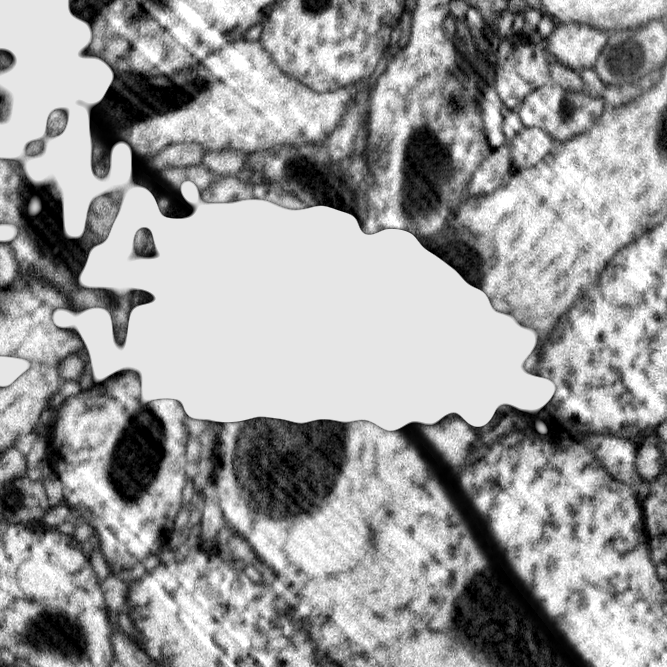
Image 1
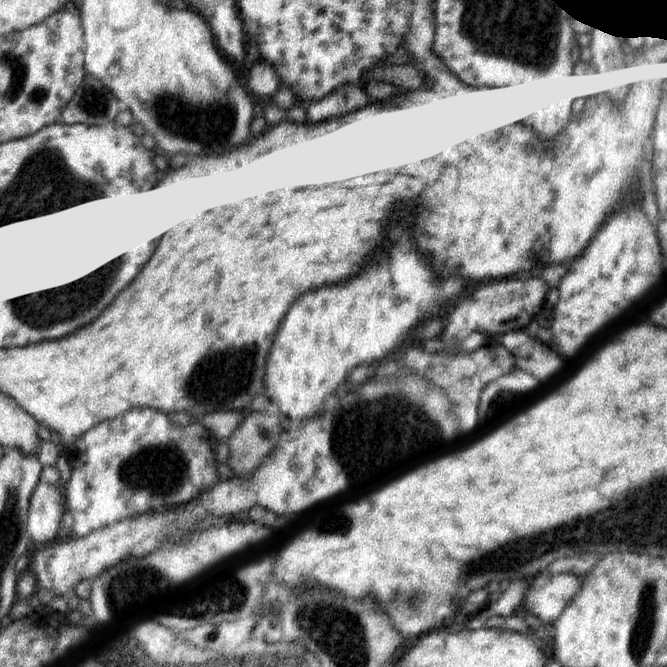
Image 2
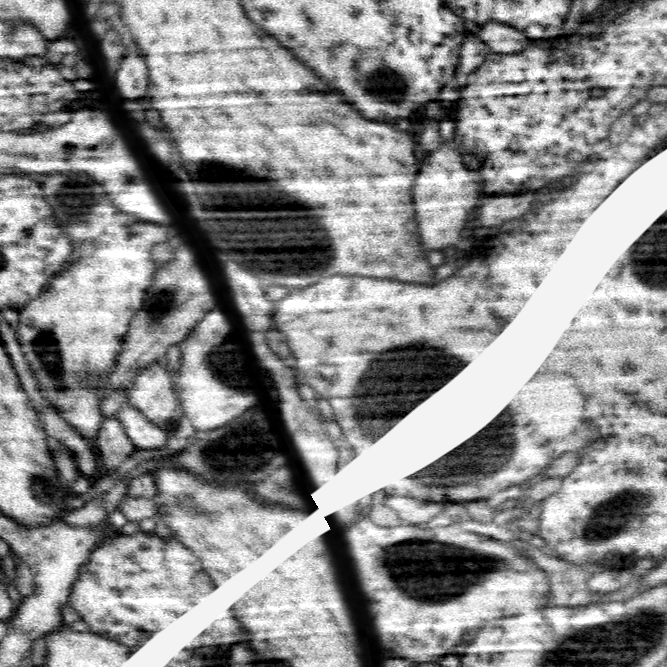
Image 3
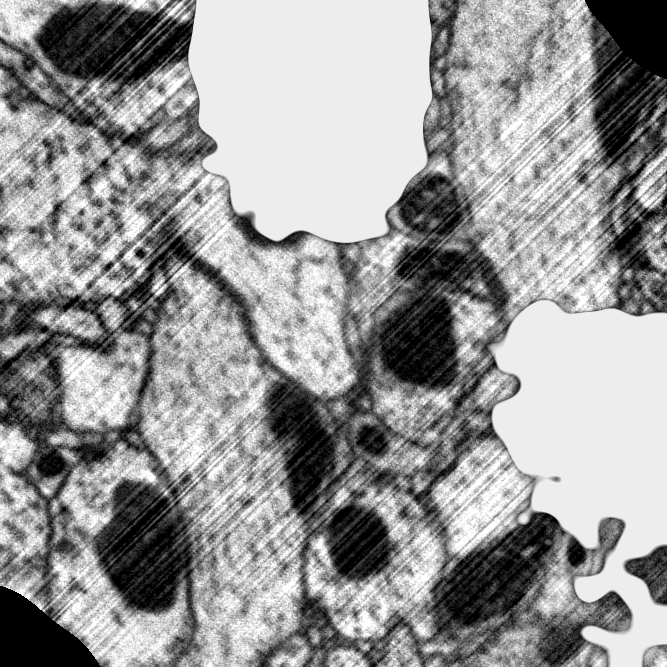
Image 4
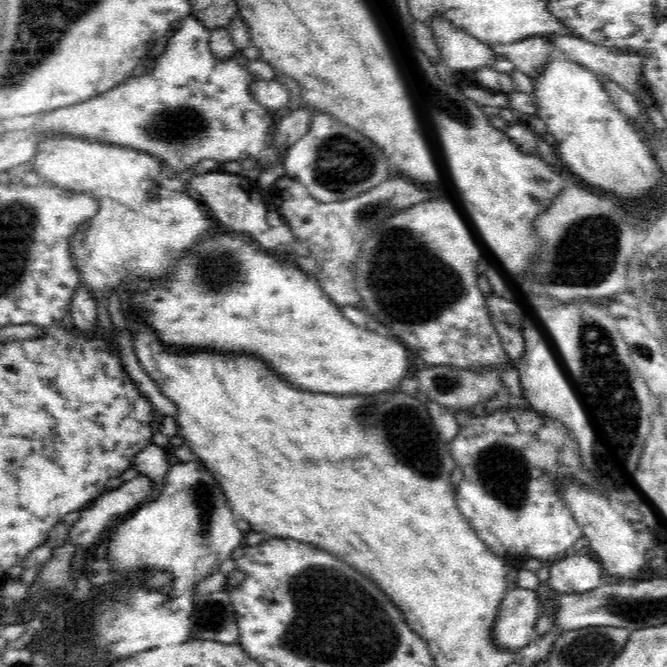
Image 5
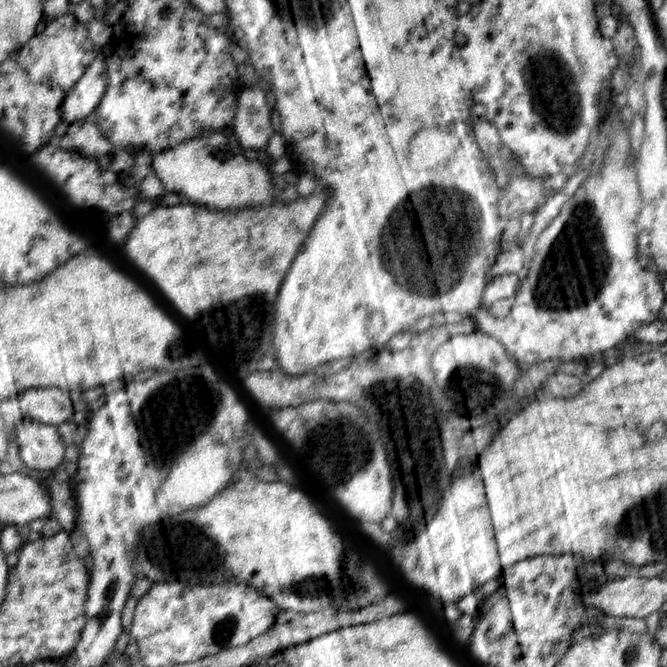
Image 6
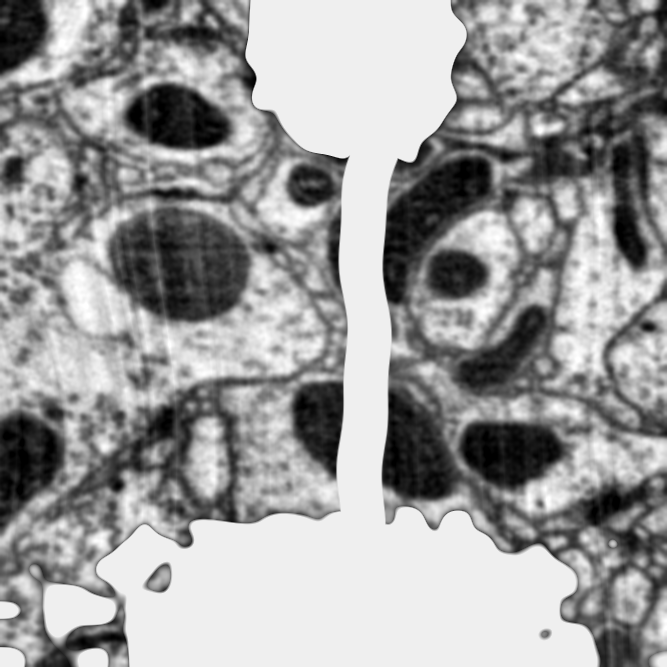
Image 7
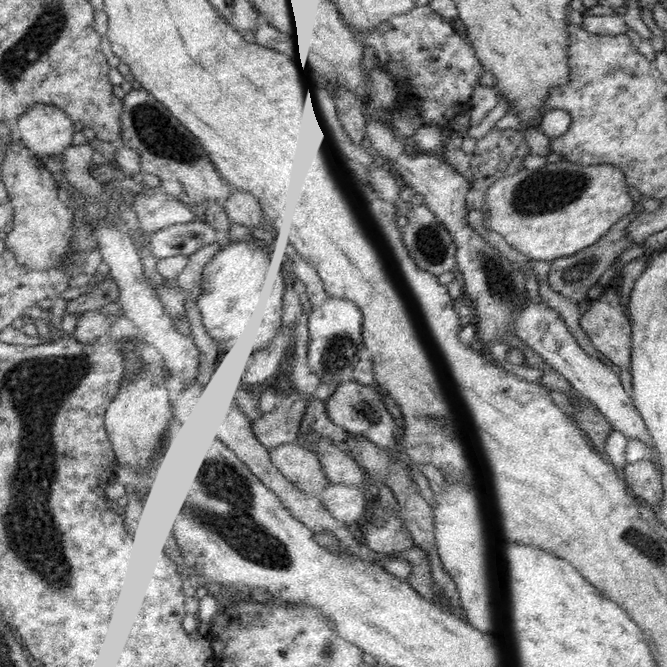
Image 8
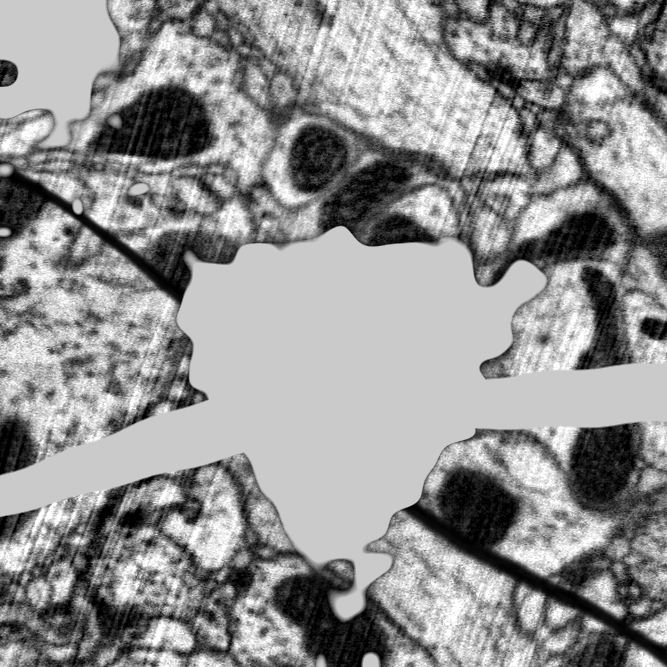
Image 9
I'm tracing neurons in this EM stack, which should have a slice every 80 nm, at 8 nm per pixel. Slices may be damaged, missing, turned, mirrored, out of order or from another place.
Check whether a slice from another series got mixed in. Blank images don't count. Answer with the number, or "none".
8

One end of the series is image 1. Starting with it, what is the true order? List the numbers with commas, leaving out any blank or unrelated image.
1, 7, 3, 6, 9, 4, 5, 2

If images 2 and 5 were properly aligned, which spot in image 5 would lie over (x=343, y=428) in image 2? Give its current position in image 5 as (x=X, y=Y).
(x=403, y=318)

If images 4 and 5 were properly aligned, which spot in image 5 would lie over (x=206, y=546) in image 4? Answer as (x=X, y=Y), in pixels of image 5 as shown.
(x=385, y=572)

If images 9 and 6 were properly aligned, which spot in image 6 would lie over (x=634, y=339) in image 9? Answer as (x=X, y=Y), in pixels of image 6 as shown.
(x=221, y=604)

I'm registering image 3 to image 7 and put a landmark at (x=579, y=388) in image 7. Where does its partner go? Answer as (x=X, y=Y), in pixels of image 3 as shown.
(x=117, y=225)

